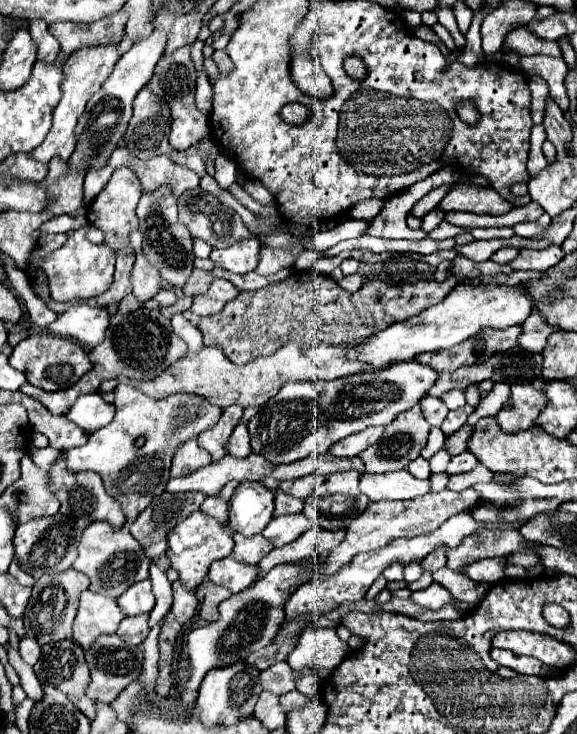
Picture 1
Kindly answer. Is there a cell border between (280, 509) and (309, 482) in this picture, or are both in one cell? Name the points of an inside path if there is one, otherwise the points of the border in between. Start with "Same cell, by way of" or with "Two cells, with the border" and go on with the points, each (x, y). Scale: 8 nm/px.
Two cells, with the border (279, 490), (283, 491), (283, 493), (288, 493), (293, 497), (298, 497), (305, 500)

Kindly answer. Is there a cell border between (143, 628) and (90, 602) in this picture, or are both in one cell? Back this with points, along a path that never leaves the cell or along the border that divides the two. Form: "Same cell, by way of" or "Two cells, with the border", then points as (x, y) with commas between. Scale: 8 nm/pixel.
Two cells, with the border (116, 634), (118, 626), (121, 624), (121, 621), (126, 616)

